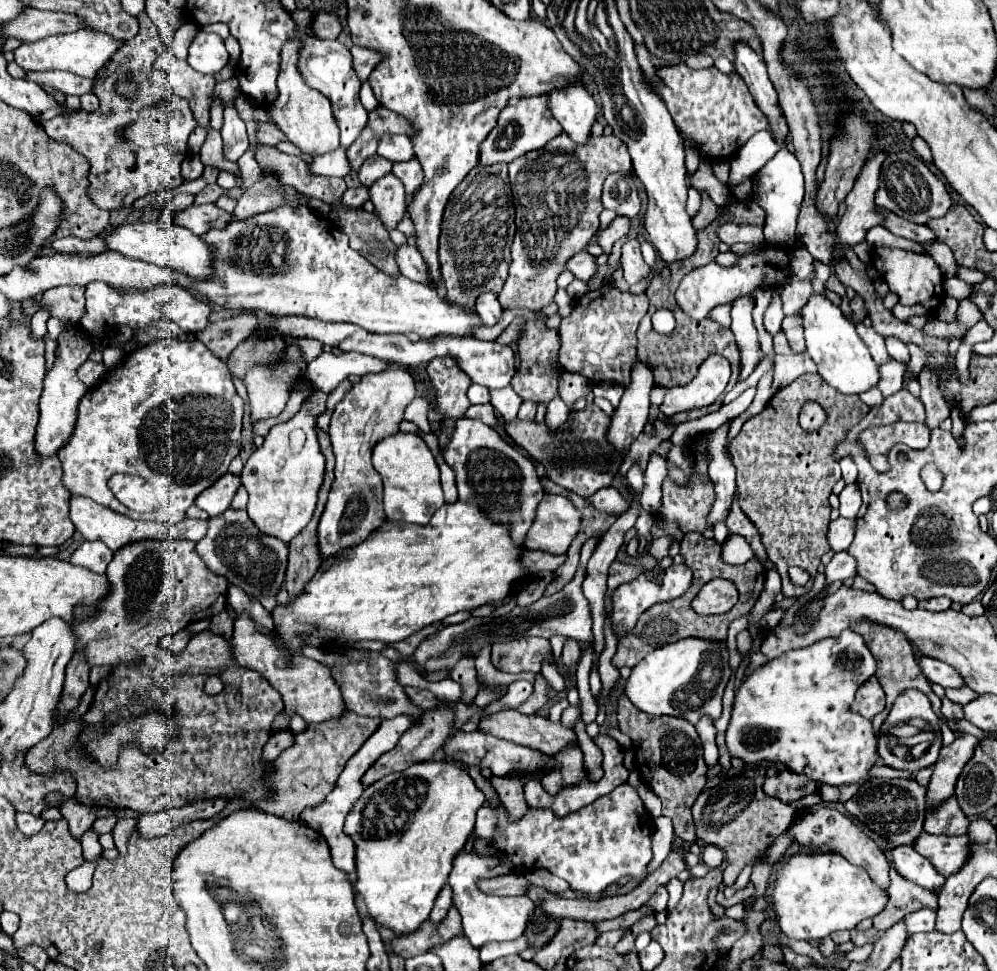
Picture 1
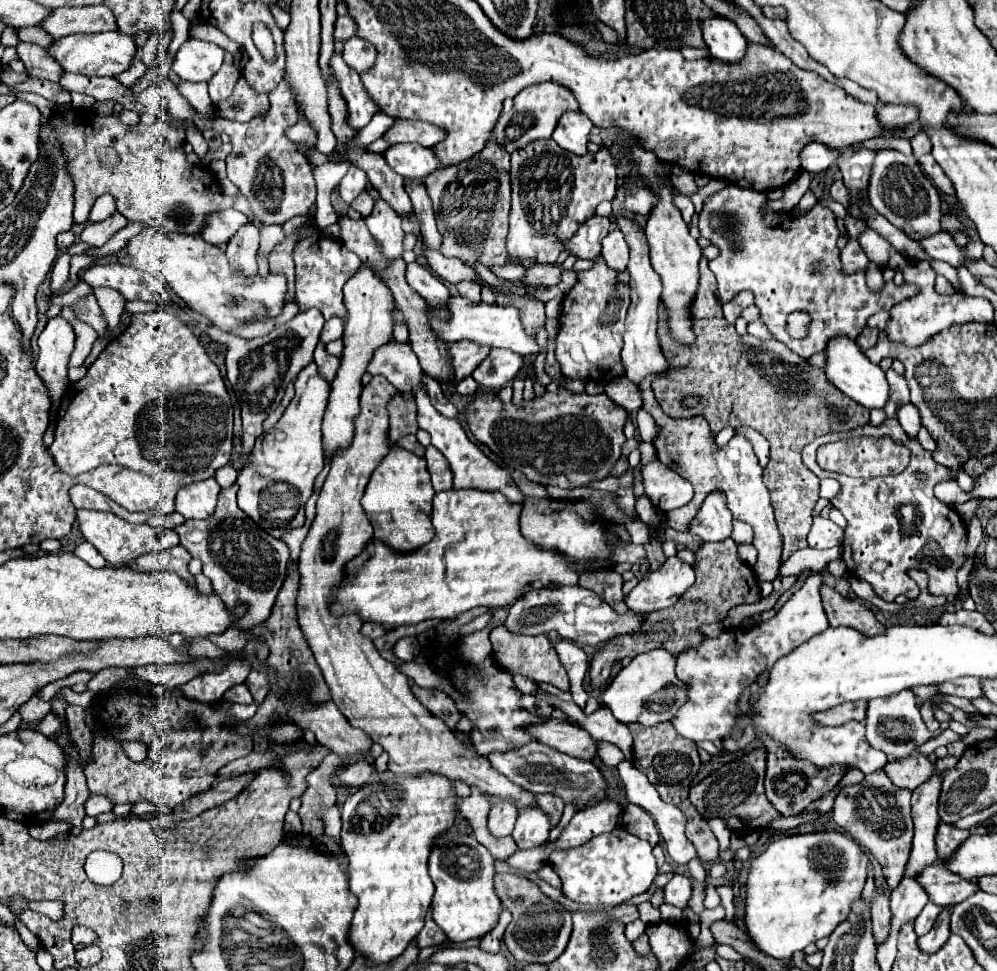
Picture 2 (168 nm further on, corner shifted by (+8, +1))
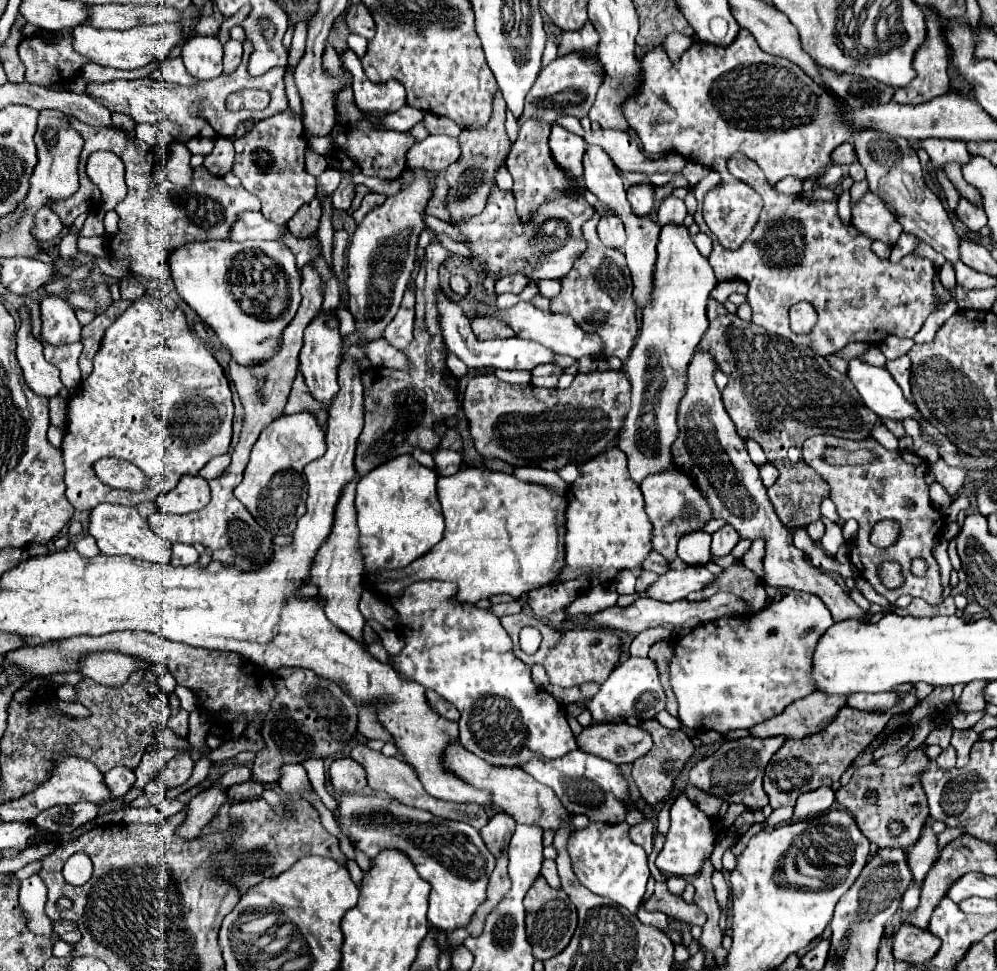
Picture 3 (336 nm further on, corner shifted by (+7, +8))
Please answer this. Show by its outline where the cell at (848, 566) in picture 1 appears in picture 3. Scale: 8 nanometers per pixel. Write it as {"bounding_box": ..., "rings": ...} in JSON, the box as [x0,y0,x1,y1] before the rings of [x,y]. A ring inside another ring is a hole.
{"bounding_box":[669,590,833,732],"rings":[[[793,590],[759,612],[719,618],[715,622],[695,626],[687,636],[673,642],[673,658],[669,664],[671,690],[679,702],[679,720],[689,728],[715,732],[739,728],[749,730],[783,712],[791,702],[815,692],[815,682],[811,682],[813,652],[829,626],[833,626],[833,618],[827,606],[813,594]]]}

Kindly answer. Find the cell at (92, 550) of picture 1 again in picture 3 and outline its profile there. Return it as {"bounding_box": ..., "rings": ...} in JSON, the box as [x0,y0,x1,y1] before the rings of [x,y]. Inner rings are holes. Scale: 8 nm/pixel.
{"bounding_box":[75,534,99,558],"rings":[[[89,534],[77,540],[75,550],[77,550],[81,556],[87,556],[87,558],[91,558],[91,556],[97,556],[97,554],[99,554],[99,548],[97,548],[97,544],[95,544],[95,538],[91,538]]]}

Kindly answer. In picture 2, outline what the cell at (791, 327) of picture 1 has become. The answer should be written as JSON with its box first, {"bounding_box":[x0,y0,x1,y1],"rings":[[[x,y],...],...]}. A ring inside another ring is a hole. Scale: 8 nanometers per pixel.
{"bounding_box":[700,187,918,357],"rings":[[[734,187],[726,197],[710,199],[700,213],[700,233],[720,247],[720,255],[708,261],[710,271],[718,281],[718,299],[726,301],[726,295],[750,289],[756,297],[756,305],[762,311],[762,321],[770,333],[782,341],[788,349],[800,357],[810,357],[824,351],[826,341],[834,333],[844,333],[852,339],[860,335],[866,327],[866,319],[878,309],[890,309],[894,303],[912,297],[918,289],[914,285],[902,283],[894,285],[892,281],[884,285],[882,293],[874,295],[864,281],[864,271],[854,275],[842,275],[840,271],[840,253],[836,247],[838,229],[836,217],[828,207],[816,205],[804,217],[796,219],[788,213],[760,211],[760,205],[766,201],[762,193],[750,193],[748,189]],[[711,213],[726,213],[735,220],[728,232],[716,231],[710,227]],[[724,233],[734,233],[734,240],[741,245],[740,249],[730,253],[730,245]],[[818,263],[812,271],[812,265]],[[794,311],[806,311],[812,321],[808,325],[808,335],[804,339],[794,339],[788,335],[788,315]]]}

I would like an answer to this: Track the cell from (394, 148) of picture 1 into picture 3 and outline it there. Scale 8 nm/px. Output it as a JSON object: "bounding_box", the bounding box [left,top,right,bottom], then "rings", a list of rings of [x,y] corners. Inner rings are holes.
{"bounding_box":[407,136,461,172],"rings":[[[429,136],[423,142],[417,142],[407,152],[409,168],[425,168],[433,172],[443,172],[449,164],[457,162],[461,150],[459,140],[451,136]]]}

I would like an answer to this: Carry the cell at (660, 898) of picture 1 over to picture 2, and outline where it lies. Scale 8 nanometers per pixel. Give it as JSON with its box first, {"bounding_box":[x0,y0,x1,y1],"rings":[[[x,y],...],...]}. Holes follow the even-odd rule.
{"bounding_box":[664,873,692,909],"rings":[[[676,873],[664,887],[664,903],[676,905],[680,909],[684,909],[690,895],[692,895],[692,881],[690,877],[684,877],[680,873]]]}

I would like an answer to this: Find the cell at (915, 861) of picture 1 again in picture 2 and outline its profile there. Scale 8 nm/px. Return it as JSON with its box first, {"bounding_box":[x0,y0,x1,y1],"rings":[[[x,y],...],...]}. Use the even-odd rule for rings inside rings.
{"bounding_box":[918,863,978,907],"rings":[[[938,863],[928,865],[922,871],[922,877],[918,877],[918,881],[922,881],[922,887],[926,887],[930,901],[942,907],[956,905],[970,897],[974,891],[978,891],[978,885],[974,881],[966,881]]]}

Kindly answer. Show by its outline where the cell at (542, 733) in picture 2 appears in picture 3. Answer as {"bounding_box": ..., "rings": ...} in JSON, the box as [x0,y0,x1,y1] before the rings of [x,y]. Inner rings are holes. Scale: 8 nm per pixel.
{"bounding_box":[577,722,653,764],"rings":[[[625,722],[617,724],[593,724],[583,728],[577,736],[577,744],[583,752],[611,760],[613,764],[631,764],[653,746],[651,734],[639,726],[629,726]]]}

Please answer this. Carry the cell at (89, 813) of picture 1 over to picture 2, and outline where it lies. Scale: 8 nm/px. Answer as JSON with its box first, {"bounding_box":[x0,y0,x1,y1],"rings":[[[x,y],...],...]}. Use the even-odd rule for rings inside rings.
{"bounding_box":[84,795,114,817],"rings":[[[90,795],[86,799],[86,803],[84,803],[86,815],[92,815],[92,817],[96,817],[100,813],[106,813],[106,811],[112,811],[112,807],[114,805],[110,803],[110,799],[108,797],[102,797],[102,795]]]}

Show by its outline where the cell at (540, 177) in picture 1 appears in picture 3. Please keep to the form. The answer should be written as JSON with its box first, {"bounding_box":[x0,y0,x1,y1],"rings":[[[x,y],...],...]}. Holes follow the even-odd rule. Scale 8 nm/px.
{"bounding_box":[507,118,567,222],"rings":[[[533,118],[521,124],[519,130],[519,138],[513,144],[509,156],[507,156],[507,170],[513,176],[513,194],[517,200],[517,214],[527,222],[529,212],[535,210],[543,200],[547,198],[559,198],[559,196],[567,196],[565,186],[567,186],[567,178],[563,174],[563,170],[559,170],[551,158],[549,152],[549,132],[551,126],[547,126],[545,122],[535,122]]]}

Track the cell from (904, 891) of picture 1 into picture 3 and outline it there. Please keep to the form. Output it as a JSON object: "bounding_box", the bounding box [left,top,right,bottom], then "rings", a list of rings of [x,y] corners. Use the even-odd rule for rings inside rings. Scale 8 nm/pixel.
{"bounding_box":[835,748,929,848],"rings":[[[915,748],[909,752],[907,760],[895,768],[879,768],[873,762],[861,768],[855,768],[851,782],[835,792],[837,802],[855,816],[859,830],[875,842],[879,848],[911,848],[929,818],[927,796],[923,794],[923,786],[919,782],[919,774],[927,770],[929,758],[923,748]]]}

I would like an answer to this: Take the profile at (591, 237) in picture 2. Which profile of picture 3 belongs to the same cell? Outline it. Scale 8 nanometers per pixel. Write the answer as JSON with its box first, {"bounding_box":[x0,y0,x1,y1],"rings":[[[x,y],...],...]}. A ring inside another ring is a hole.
{"bounding_box":[457,184,593,280],"rings":[[[497,184],[491,186],[487,204],[481,214],[471,216],[459,222],[457,230],[467,238],[467,248],[471,252],[469,266],[483,278],[493,276],[495,280],[509,274],[527,274],[529,280],[553,280],[563,278],[573,262],[585,252],[587,242],[581,234],[581,226],[593,216],[593,206],[583,198],[555,198],[543,202],[531,222],[523,226],[523,220],[517,218],[513,190],[501,190]]]}

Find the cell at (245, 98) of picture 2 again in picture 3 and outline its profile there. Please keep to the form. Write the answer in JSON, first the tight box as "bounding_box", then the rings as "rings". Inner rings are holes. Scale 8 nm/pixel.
{"bounding_box":[87,38,287,140],"rings":[[[247,38],[243,42],[245,52],[243,60],[227,76],[219,76],[215,80],[199,82],[195,86],[175,86],[171,82],[163,80],[151,80],[151,78],[139,78],[139,80],[113,80],[107,84],[87,84],[87,94],[93,100],[99,100],[101,104],[107,106],[111,112],[127,114],[133,118],[137,124],[157,124],[157,128],[165,134],[169,134],[173,140],[189,140],[189,138],[227,138],[233,136],[237,126],[247,120],[263,120],[271,118],[275,114],[281,114],[281,110],[287,110],[287,96],[285,96],[285,86],[283,86],[283,72],[285,66],[275,66],[267,74],[253,78],[247,72],[247,62],[253,52],[253,42]],[[241,88],[261,88],[271,94],[271,104],[263,112],[253,112],[253,110],[241,110],[241,112],[229,112],[225,108],[225,98]]]}

